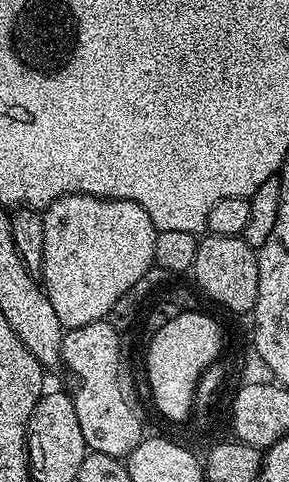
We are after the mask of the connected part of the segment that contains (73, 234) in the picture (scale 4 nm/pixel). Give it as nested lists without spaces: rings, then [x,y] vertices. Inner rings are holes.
[[[67,194],[44,208],[40,278],[66,329],[105,319],[115,301],[154,266],[157,228],[130,199]],[[45,278],[45,279],[44,279]]]

